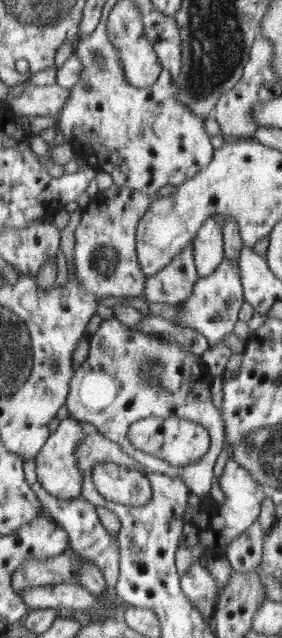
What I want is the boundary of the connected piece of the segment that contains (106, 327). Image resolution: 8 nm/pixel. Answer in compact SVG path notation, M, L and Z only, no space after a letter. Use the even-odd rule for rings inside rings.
M112 318L108 320L104 320L104 322L100 322L100 326L98 326L98 330L93 334L89 335L89 344L90 350L87 359L80 365L80 367L76 370L76 375L72 377L72 389L71 395L68 396L68 401L66 402L66 407L69 413L69 417L72 419L76 419L80 422L86 423L90 428L104 434L104 437L107 437L110 441L119 443L119 446L122 447L123 451L130 457L135 458L137 461L143 464L143 469L148 473L161 473L172 478L178 479L180 481L184 481L184 485L188 485L188 489L191 490L191 493L194 495L198 495L200 497L206 496L209 494L210 487L212 485L212 479L214 479L214 465L220 465L220 457L224 457L224 445L228 445L228 426L226 425L226 421L224 421L224 410L216 408L216 397L212 397L212 385L216 385L216 374L212 373L210 369L208 369L207 365L205 365L204 360L202 360L202 355L195 355L190 347L186 347L184 345L184 341L180 341L180 337L164 337L161 335L153 335L153 333L145 333L140 332L136 328L128 327L128 325L124 325L124 321L120 321L117 318ZM148 361L148 371L144 371L144 363ZM145 417L179 417L188 419L188 421L194 421L204 426L204 429L208 432L210 446L208 452L198 461L184 466L184 465L170 465L168 461L164 461L164 459L160 459L160 457L156 457L150 455L150 453L145 453L144 451L140 451L140 449L136 449L134 445L132 445L132 441L130 441L130 427L136 423L136 421L140 421L140 419L144 419Z

